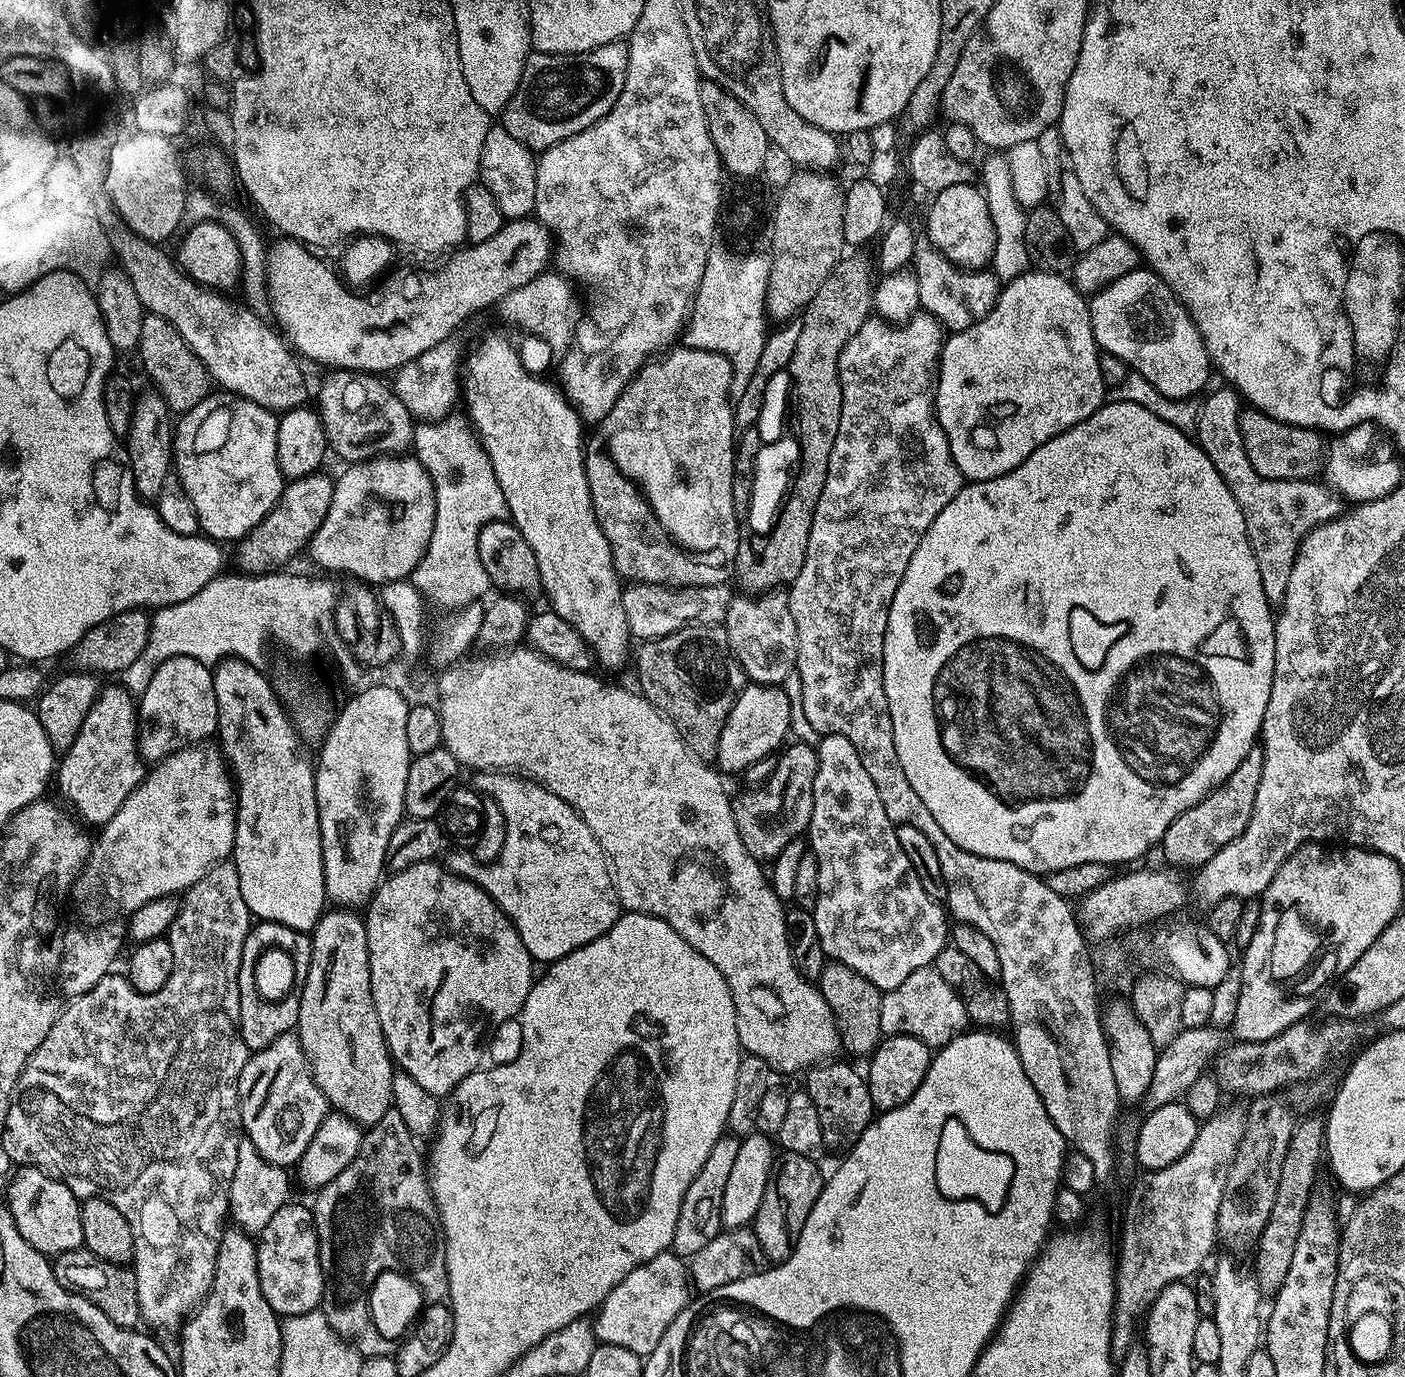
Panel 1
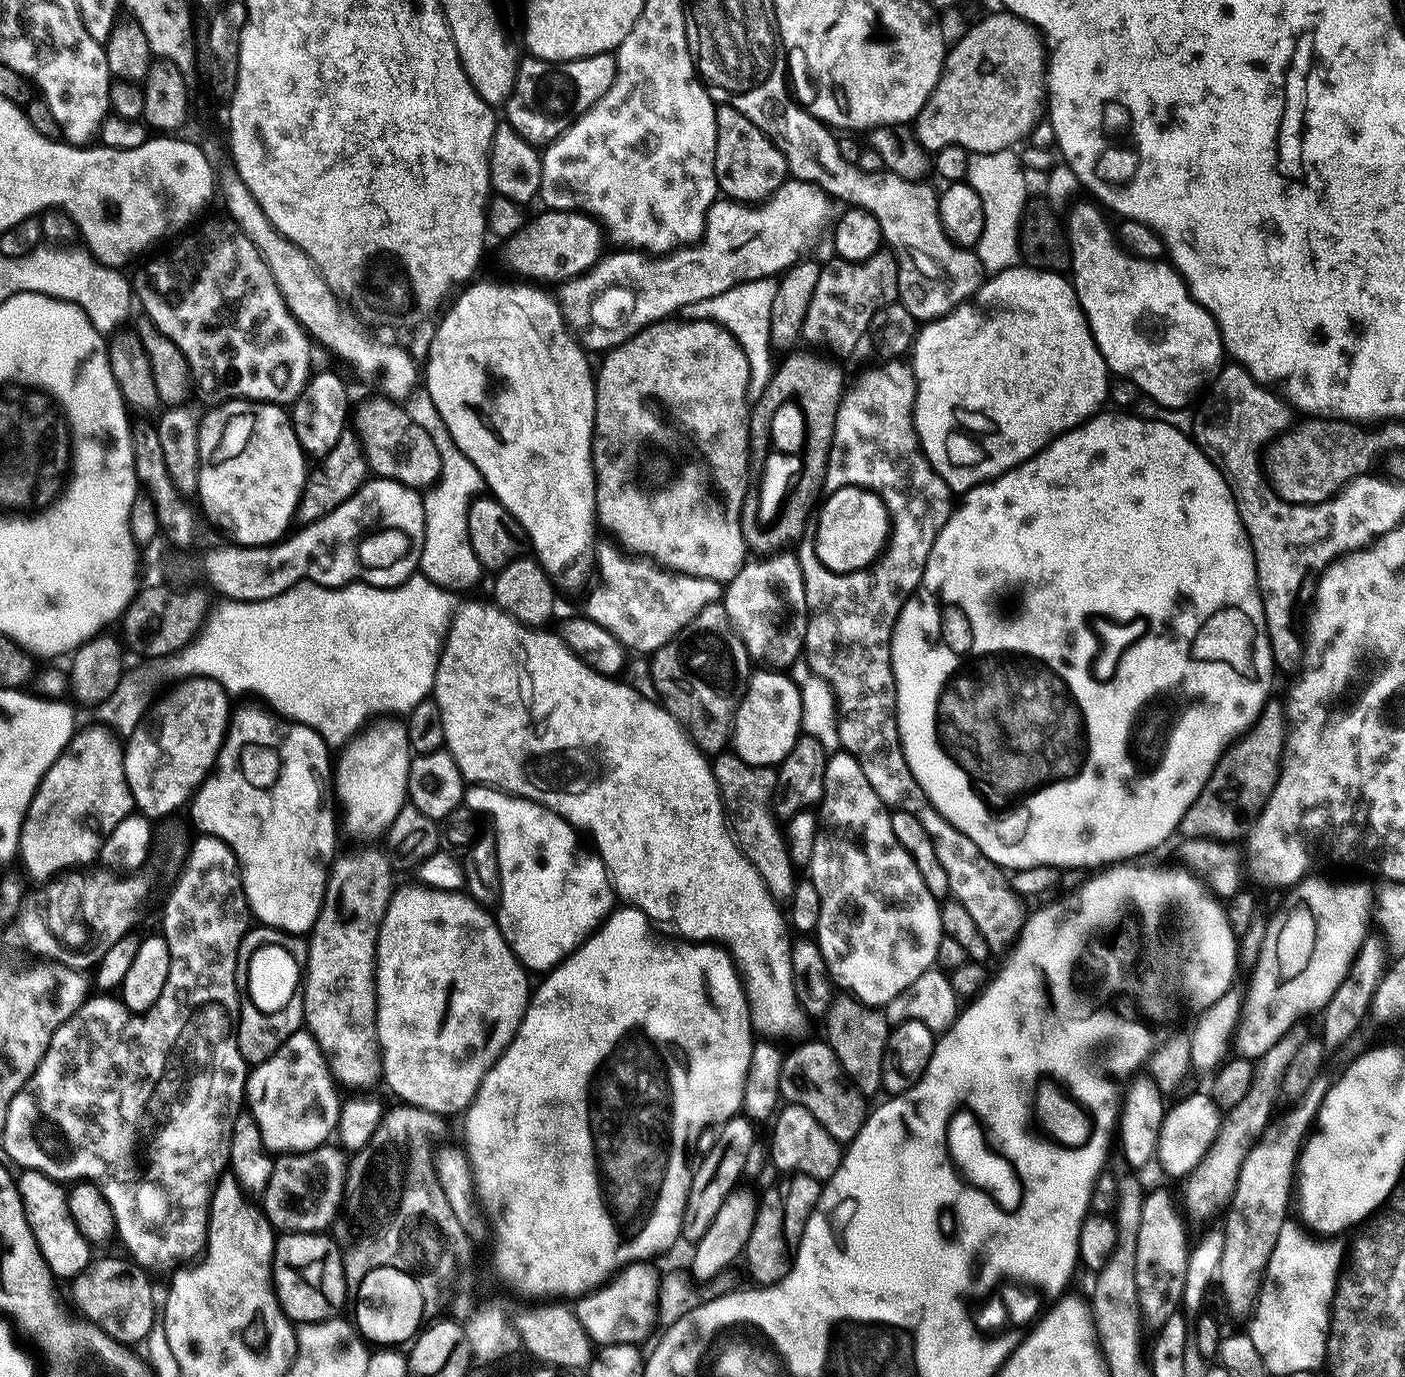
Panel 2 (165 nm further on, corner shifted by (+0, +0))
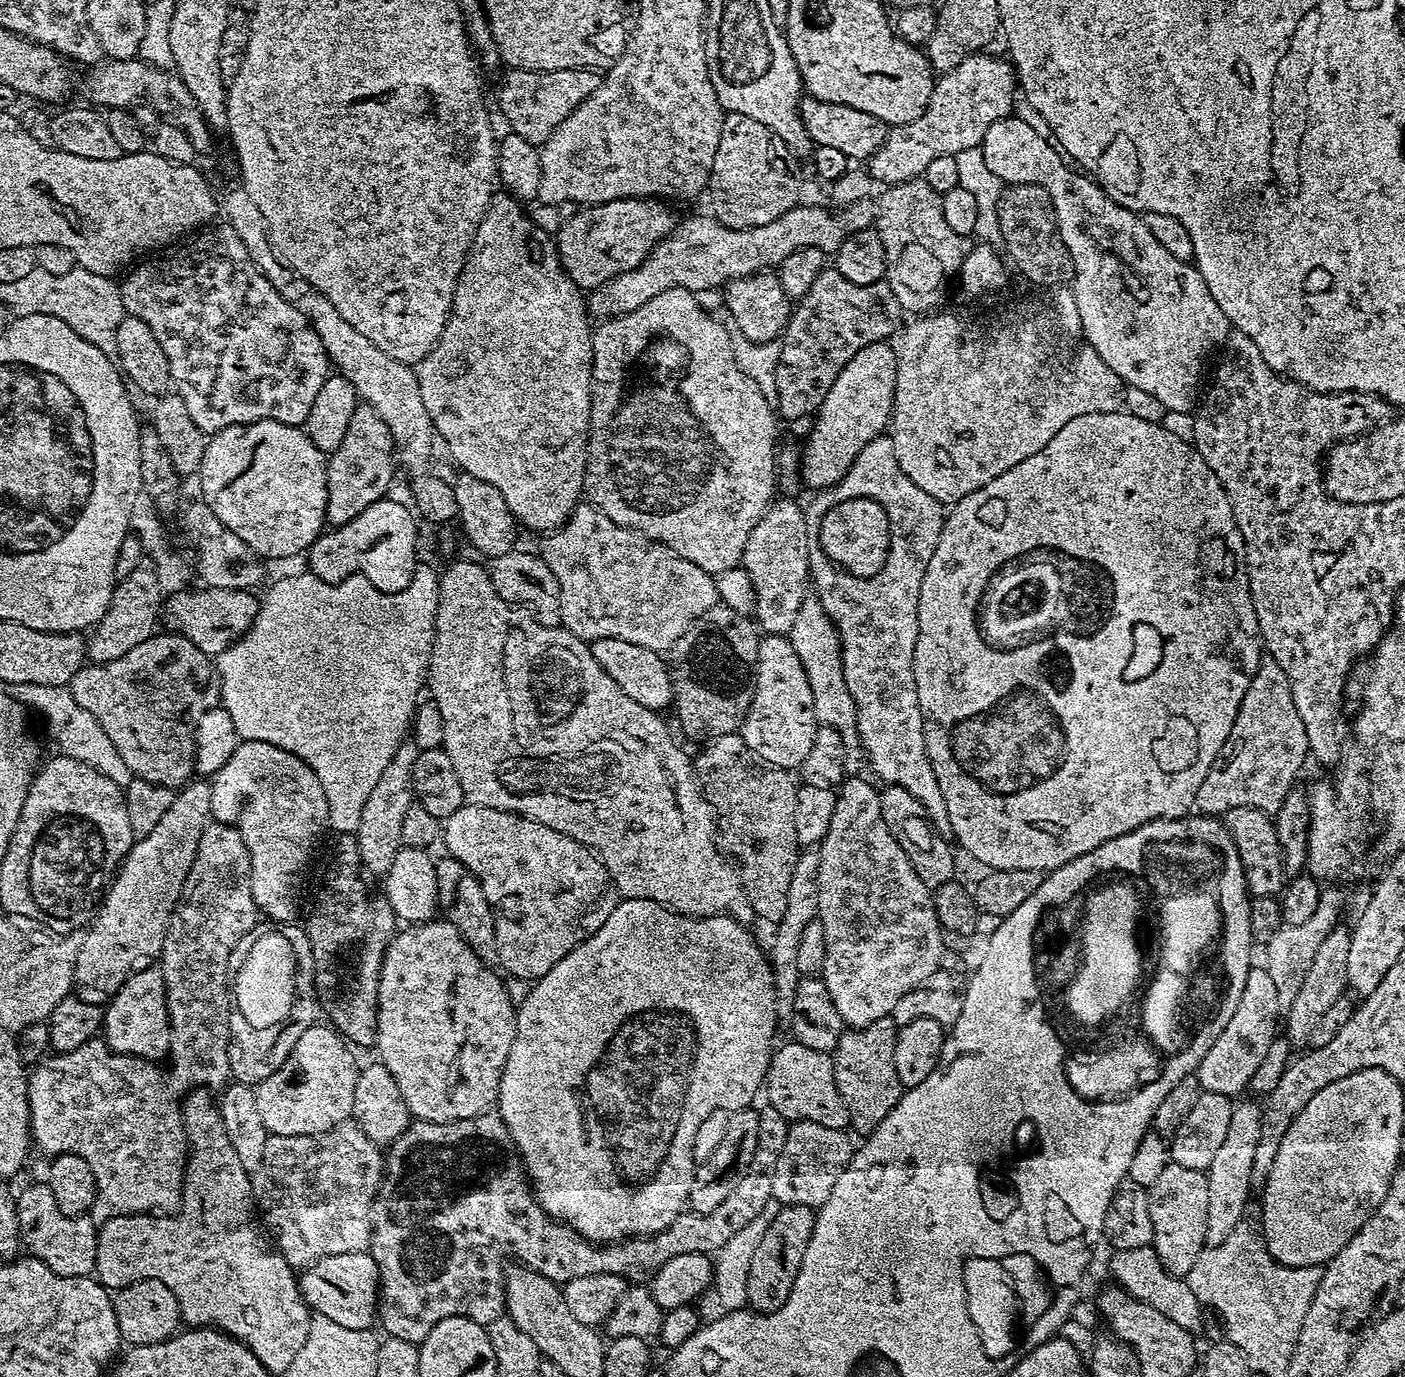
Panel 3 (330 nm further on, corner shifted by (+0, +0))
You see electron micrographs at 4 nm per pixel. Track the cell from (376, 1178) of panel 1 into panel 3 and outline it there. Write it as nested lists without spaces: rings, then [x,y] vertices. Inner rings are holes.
[[[761,1107],[758,1111],[758,1142],[754,1146],[754,1158],[738,1186],[734,1186],[734,1194],[730,1194],[730,1198],[726,1198],[718,1210],[710,1210],[710,1214],[705,1216],[685,1210],[670,1227],[655,1232],[650,1238],[629,1238],[601,1247],[599,1243],[584,1239],[568,1225],[544,1213],[531,1183],[526,1179],[522,1162],[514,1151],[508,1127],[499,1111],[489,1110],[472,1120],[459,1120],[453,1124],[413,1119],[404,1135],[387,1145],[384,1181],[378,1185],[374,1197],[374,1215],[370,1220],[370,1251],[380,1271],[383,1299],[385,1296],[392,1303],[392,1317],[384,1324],[387,1335],[391,1339],[419,1346],[430,1330],[434,1330],[434,1326],[446,1318],[461,1316],[487,1326],[505,1315],[504,1256],[516,1255],[523,1267],[563,1286],[574,1278],[597,1276],[603,1272],[620,1276],[629,1285],[647,1285],[656,1277],[656,1272],[662,1270],[670,1258],[678,1258],[678,1254],[716,1254],[738,1230],[749,1225],[761,1213],[762,1206],[772,1196],[774,1166],[782,1146],[786,1146],[789,1127],[790,1121],[782,1118],[778,1110]],[[464,1148],[500,1148],[500,1160],[496,1156],[488,1160],[484,1152],[472,1157]],[[477,1208],[478,1220],[472,1220]]]

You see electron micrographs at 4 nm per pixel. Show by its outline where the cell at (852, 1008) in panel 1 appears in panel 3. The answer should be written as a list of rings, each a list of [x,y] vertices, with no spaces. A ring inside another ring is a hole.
[[[887,1016],[878,1018],[878,1022],[870,1022],[865,1028],[846,1030],[830,1053],[834,1082],[848,1111],[848,1123],[853,1133],[873,1132],[900,1100],[902,1086],[898,1082],[898,1070],[894,1070],[897,1027],[892,1017]]]

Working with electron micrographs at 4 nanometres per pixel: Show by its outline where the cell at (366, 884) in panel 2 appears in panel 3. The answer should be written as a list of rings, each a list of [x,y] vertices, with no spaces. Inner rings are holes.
[[[405,738],[394,750],[394,758],[390,758],[383,770],[374,790],[370,790],[370,798],[366,798],[366,806],[362,806],[362,822],[358,822],[358,830],[354,833],[360,851],[360,863],[365,873],[383,877],[390,870],[396,853],[402,848],[402,822],[406,810],[414,802],[412,794],[412,767],[414,758],[418,758],[420,749],[410,738]]]

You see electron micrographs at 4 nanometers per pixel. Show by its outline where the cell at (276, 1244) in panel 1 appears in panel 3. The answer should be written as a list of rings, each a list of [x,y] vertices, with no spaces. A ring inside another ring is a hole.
[[[357,1250],[351,1252],[350,1254],[334,1254],[330,1258],[322,1258],[321,1260],[316,1260],[299,1273],[298,1279],[300,1281],[300,1293],[304,1296],[304,1302],[308,1305],[309,1309],[311,1309],[311,1311],[315,1313],[315,1315],[330,1318],[330,1322],[338,1322],[338,1326],[346,1326],[346,1330],[362,1330],[363,1332],[367,1332],[373,1327],[371,1324],[372,1319],[374,1319],[376,1316],[376,1296],[378,1300],[378,1293],[381,1291],[381,1286],[380,1271],[378,1270],[378,1266],[374,1262],[371,1251]]]

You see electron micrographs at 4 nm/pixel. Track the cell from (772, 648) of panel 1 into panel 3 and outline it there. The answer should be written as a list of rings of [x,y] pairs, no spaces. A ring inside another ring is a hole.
[[[780,498],[775,501],[774,506],[769,507],[763,518],[758,522],[758,526],[754,526],[754,530],[750,530],[750,538],[746,542],[746,550],[744,551],[744,558],[742,561],[743,570],[754,586],[754,594],[756,595],[756,607],[754,609],[755,623],[758,625],[761,633],[770,636],[788,636],[789,633],[791,633],[792,627],[794,626],[794,617],[798,614],[798,606],[802,606],[804,597],[809,595],[810,592],[810,577],[808,575],[810,554],[806,550],[806,518],[804,517],[801,505],[798,506],[796,503],[797,501],[792,498]]]

